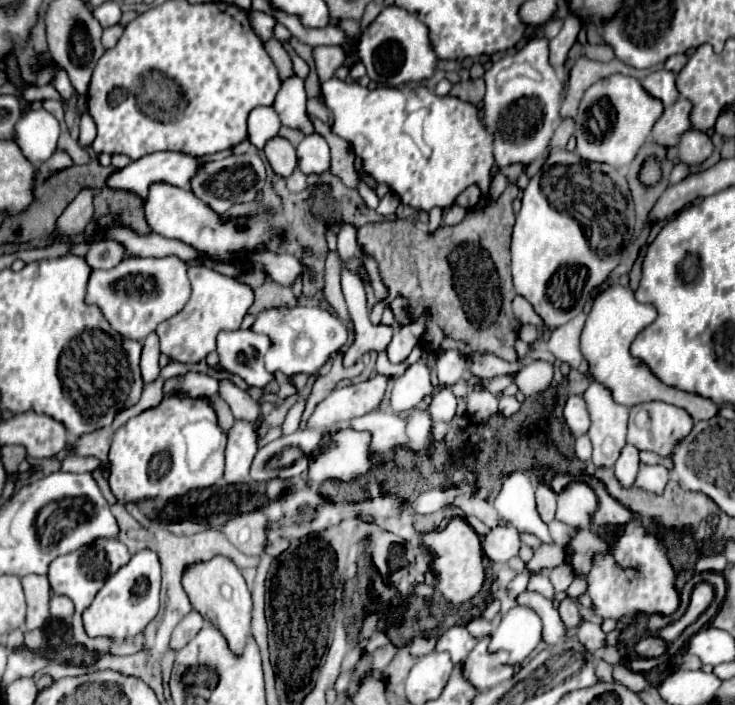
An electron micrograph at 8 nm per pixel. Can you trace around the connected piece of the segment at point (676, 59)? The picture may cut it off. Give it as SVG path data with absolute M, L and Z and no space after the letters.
M676 54L676 56L670 56L666 62L664 62L664 68L666 70L670 70L670 72L674 72L674 74L678 74L682 68L684 68L684 64L686 64L686 56L684 54Z

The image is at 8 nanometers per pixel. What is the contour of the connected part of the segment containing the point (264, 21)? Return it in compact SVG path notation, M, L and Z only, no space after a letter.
M252 10L252 12L250 12L250 22L252 22L252 28L254 28L254 32L258 34L258 38L260 38L262 42L268 42L268 40L272 38L272 30L274 30L274 26L276 26L276 20L274 20L270 14Z

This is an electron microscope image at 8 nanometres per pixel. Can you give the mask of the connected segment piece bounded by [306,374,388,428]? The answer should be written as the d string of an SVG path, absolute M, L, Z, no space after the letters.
M378 374L372 380L332 390L332 394L328 394L328 398L324 398L314 408L314 412L306 422L306 428L328 428L376 410L376 406L384 396L386 382L388 376Z

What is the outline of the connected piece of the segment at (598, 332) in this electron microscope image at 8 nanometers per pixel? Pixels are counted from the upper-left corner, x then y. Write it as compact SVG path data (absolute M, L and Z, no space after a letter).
M616 284L610 290L602 292L594 302L592 312L588 314L586 326L582 332L582 354L590 364L592 378L598 380L600 384L606 384L612 390L614 400L628 408L632 408L634 404L662 400L662 402L686 408L686 412L690 412L694 420L708 420L716 416L718 406L712 400L666 386L650 372L646 364L642 364L642 360L630 354L632 340L638 336L640 330L650 326L654 320L656 320L656 308L652 304L640 304L638 300L634 300L634 292L630 288Z

